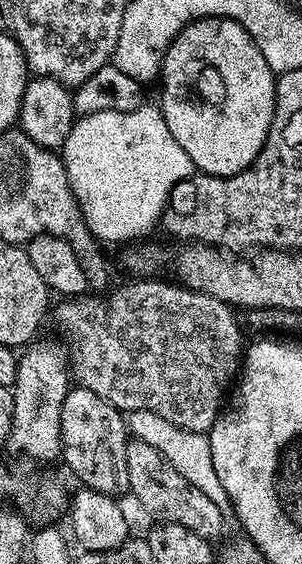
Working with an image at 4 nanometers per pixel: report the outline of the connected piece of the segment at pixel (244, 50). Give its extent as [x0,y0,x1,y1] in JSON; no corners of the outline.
[159,18,277,178]

